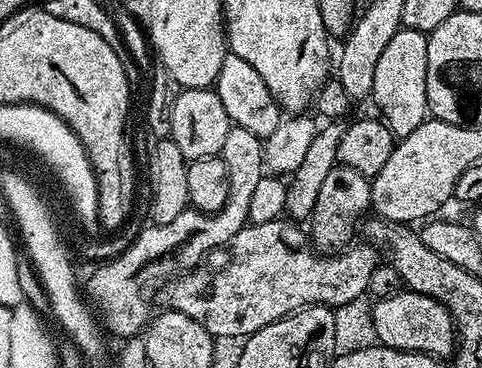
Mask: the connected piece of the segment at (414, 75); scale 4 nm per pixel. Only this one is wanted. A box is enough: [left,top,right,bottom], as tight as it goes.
[370,27,429,138]

